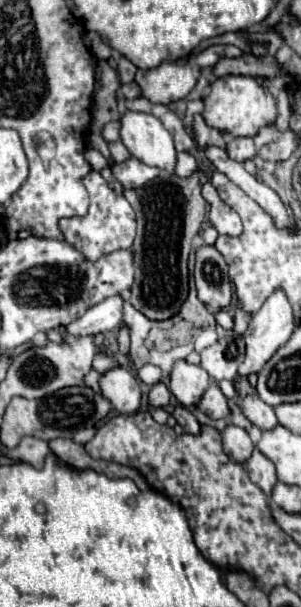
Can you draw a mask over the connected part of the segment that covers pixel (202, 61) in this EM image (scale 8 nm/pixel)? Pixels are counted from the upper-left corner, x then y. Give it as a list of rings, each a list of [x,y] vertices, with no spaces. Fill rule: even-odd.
[[[211,45],[207,47],[205,51],[197,53],[197,55],[189,55],[187,59],[181,59],[181,61],[163,61],[159,67],[155,69],[139,69],[137,75],[135,75],[135,83],[141,87],[141,95],[145,99],[149,99],[151,103],[161,103],[161,105],[169,105],[173,101],[181,101],[189,95],[189,91],[195,87],[199,75],[201,75],[201,69],[205,67],[213,67],[219,59],[223,57],[239,57],[241,55],[241,49],[237,49],[235,45]]]

